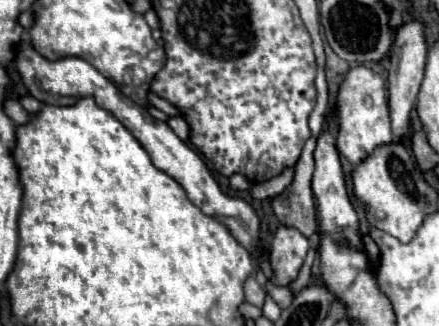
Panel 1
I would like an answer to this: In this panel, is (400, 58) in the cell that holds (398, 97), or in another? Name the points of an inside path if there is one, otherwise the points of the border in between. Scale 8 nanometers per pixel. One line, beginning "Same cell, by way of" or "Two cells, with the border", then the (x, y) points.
Same cell, by way of (408, 77)

